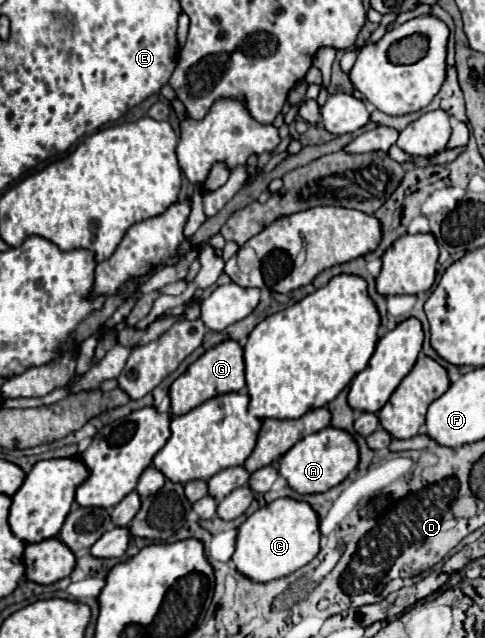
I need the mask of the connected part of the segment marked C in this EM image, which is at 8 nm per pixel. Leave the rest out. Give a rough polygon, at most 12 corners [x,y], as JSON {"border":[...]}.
{"border":[[278,498],[236,536],[234,568],[270,582],[320,550],[318,516]]}

